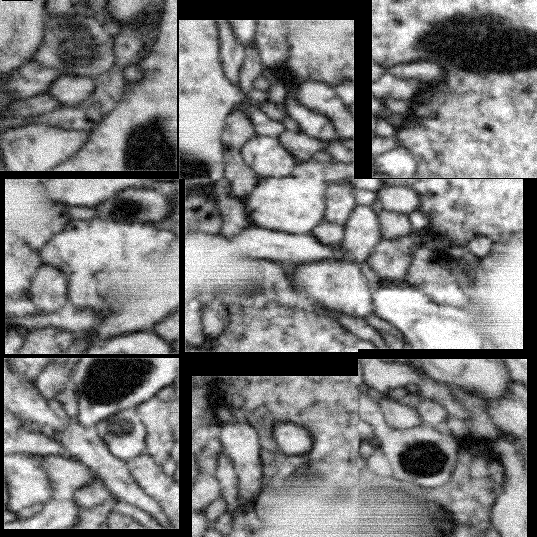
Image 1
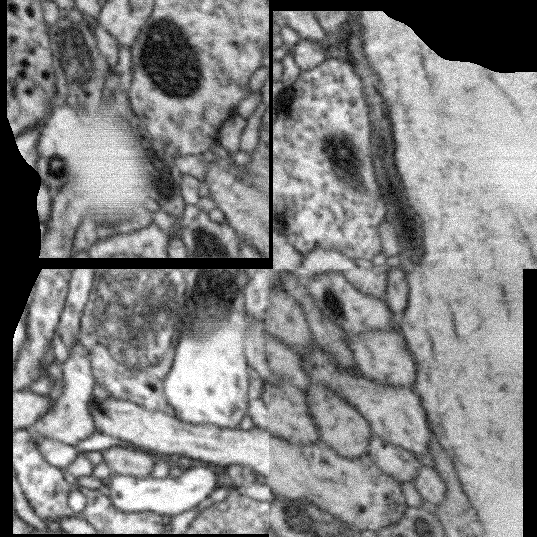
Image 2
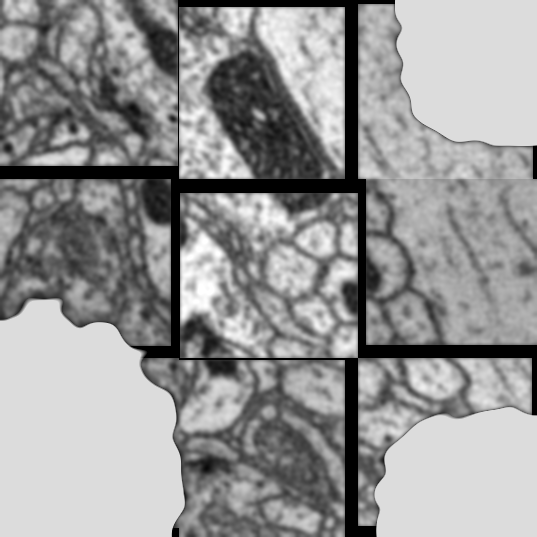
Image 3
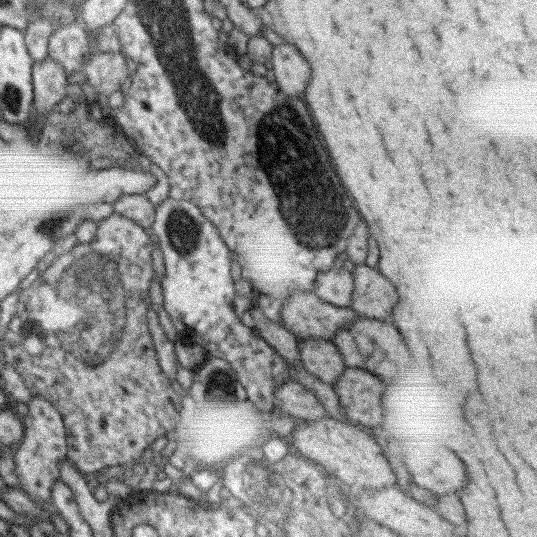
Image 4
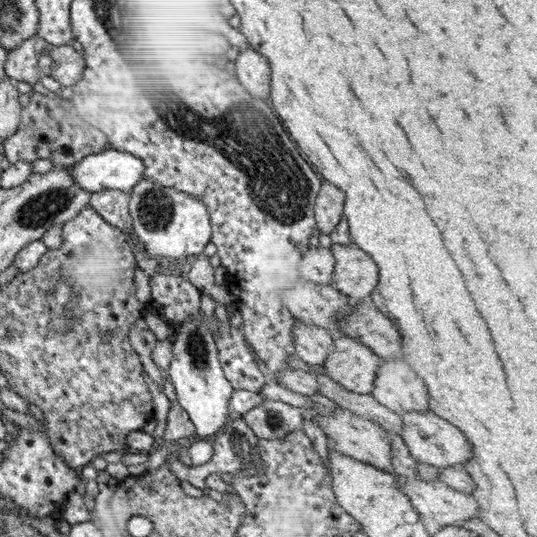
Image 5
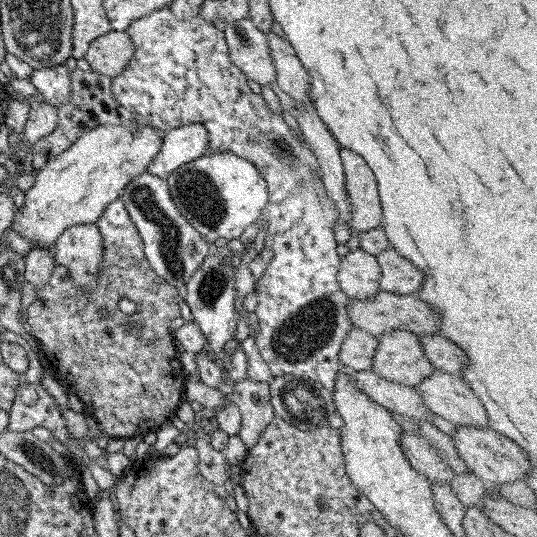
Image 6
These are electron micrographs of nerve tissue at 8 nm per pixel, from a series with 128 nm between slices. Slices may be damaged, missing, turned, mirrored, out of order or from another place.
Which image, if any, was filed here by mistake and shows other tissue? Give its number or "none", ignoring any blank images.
1

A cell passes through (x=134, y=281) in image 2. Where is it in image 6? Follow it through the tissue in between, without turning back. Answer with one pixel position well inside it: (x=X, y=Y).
(x=125, y=370)

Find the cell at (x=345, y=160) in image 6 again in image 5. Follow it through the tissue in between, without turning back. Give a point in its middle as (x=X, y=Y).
(x=328, y=207)

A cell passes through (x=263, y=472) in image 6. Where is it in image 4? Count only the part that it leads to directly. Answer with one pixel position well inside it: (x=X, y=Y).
(x=312, y=525)

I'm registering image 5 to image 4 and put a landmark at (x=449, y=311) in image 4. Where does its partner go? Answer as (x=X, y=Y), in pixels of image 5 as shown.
(x=421, y=275)

